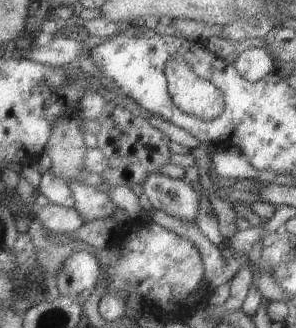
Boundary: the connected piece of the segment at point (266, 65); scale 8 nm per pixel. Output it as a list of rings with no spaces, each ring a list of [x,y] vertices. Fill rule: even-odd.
[[[246,49],[246,51],[236,55],[234,71],[238,71],[238,75],[244,81],[256,83],[264,75],[274,71],[274,63],[272,63],[272,59],[268,57],[268,53],[264,49]]]

